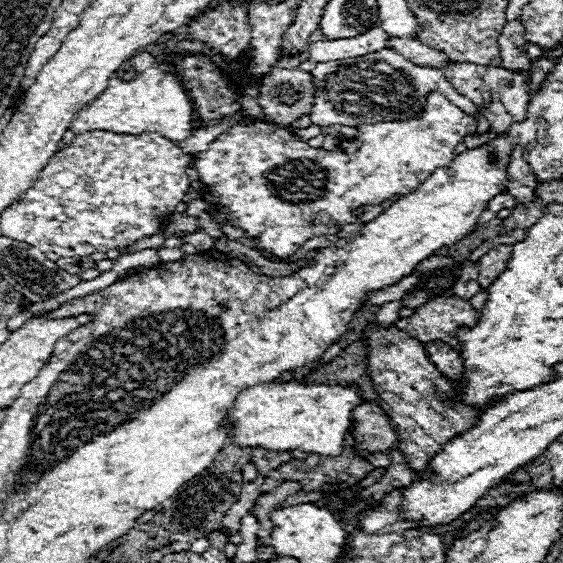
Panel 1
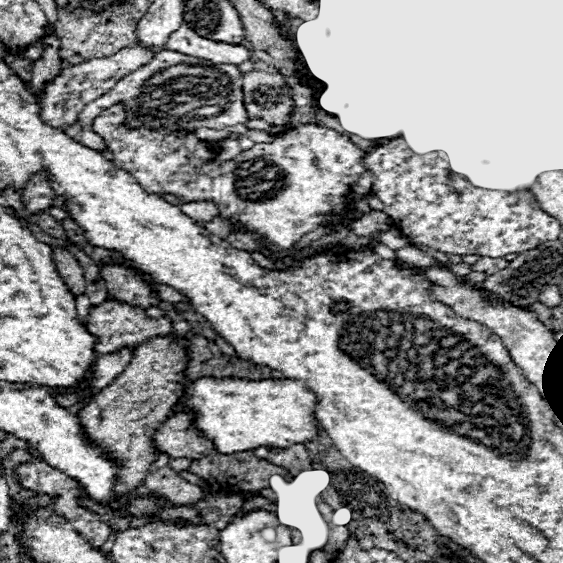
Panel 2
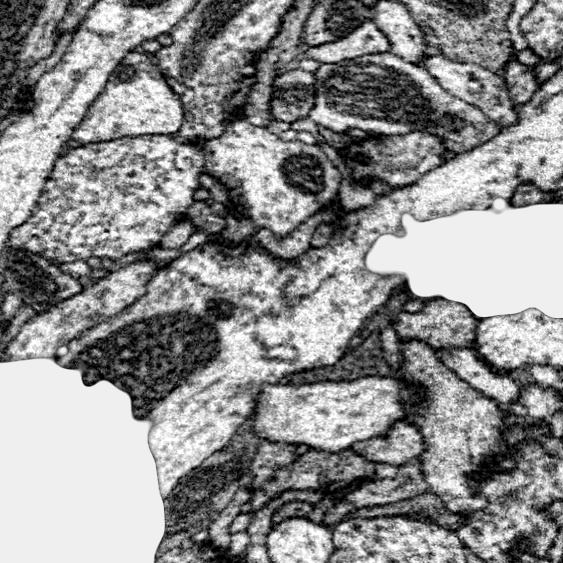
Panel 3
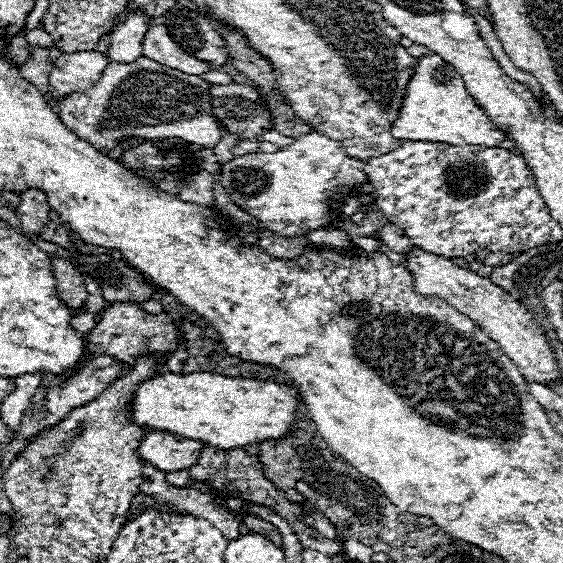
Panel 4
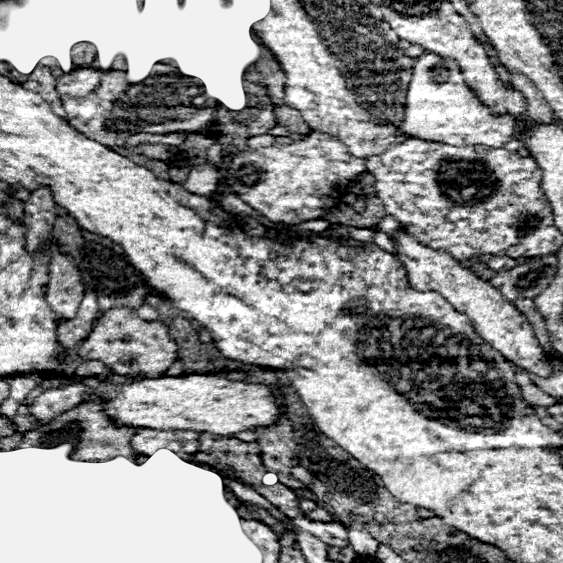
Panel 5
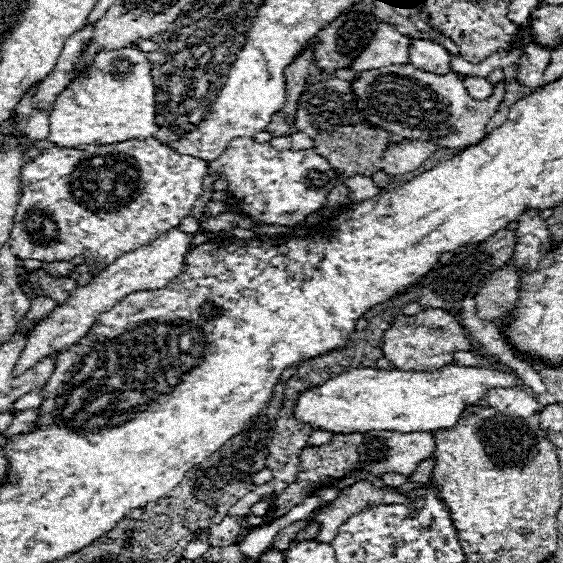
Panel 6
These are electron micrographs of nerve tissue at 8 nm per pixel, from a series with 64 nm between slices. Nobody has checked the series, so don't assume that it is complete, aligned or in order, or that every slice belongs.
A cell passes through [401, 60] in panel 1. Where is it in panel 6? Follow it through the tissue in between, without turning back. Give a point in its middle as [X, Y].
[401, 100]

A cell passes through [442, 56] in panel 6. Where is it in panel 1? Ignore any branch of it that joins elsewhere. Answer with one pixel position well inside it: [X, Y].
[395, 16]

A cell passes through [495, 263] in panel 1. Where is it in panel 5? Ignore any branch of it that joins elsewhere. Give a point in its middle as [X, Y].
[62, 290]

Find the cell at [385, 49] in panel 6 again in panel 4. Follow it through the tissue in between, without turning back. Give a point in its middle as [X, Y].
[157, 46]

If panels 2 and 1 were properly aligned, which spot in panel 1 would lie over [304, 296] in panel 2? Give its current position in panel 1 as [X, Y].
[258, 296]

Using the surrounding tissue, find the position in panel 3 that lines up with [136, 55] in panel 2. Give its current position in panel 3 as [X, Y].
[419, 55]

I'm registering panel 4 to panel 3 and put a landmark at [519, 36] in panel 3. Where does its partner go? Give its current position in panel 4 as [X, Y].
[36, 13]

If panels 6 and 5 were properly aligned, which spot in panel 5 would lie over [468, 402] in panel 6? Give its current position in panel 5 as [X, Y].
[90, 406]

